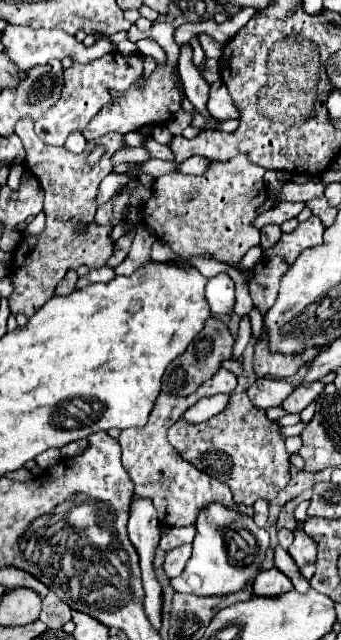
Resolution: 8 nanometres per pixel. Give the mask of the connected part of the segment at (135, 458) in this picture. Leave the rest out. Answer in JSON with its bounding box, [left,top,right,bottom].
[118,368,236,526]

